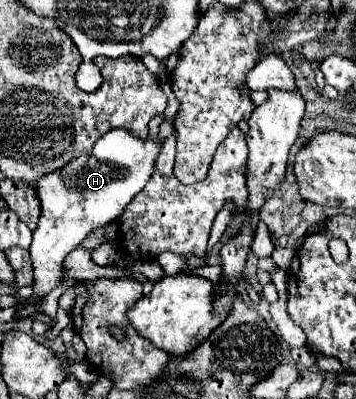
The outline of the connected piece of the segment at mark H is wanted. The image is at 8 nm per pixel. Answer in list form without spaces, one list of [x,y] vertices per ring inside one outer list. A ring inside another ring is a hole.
[[[115,128],[109,134],[101,136],[95,142],[95,148],[91,152],[83,152],[79,154],[75,160],[71,160],[71,164],[65,164],[63,168],[59,168],[59,172],[49,172],[47,176],[41,176],[35,182],[35,192],[39,196],[41,202],[41,216],[39,216],[39,226],[33,232],[33,244],[29,248],[31,252],[31,262],[33,262],[33,296],[37,296],[37,304],[53,290],[57,288],[57,284],[63,278],[63,262],[67,258],[67,254],[79,246],[91,230],[101,228],[109,222],[113,222],[115,218],[119,218],[125,210],[125,206],[143,190],[143,186],[147,184],[147,180],[151,178],[153,170],[155,170],[155,162],[157,156],[161,152],[161,142],[159,136],[133,136],[133,132],[127,132],[125,128]]]

